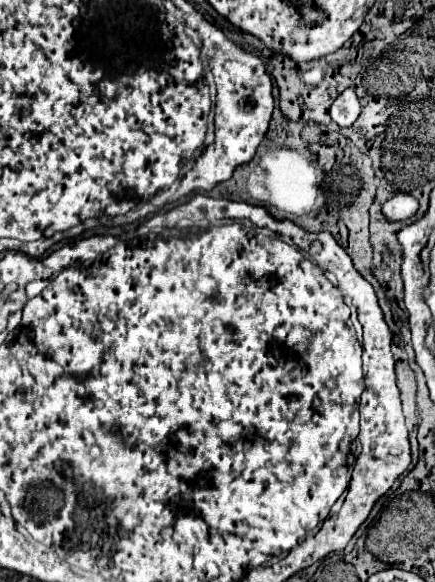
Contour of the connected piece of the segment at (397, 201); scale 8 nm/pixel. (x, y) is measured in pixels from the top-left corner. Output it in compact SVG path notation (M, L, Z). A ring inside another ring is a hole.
M394 195L382 207L382 213L388 219L408 219L416 211L418 211L418 203L414 203L414 197L410 195Z

